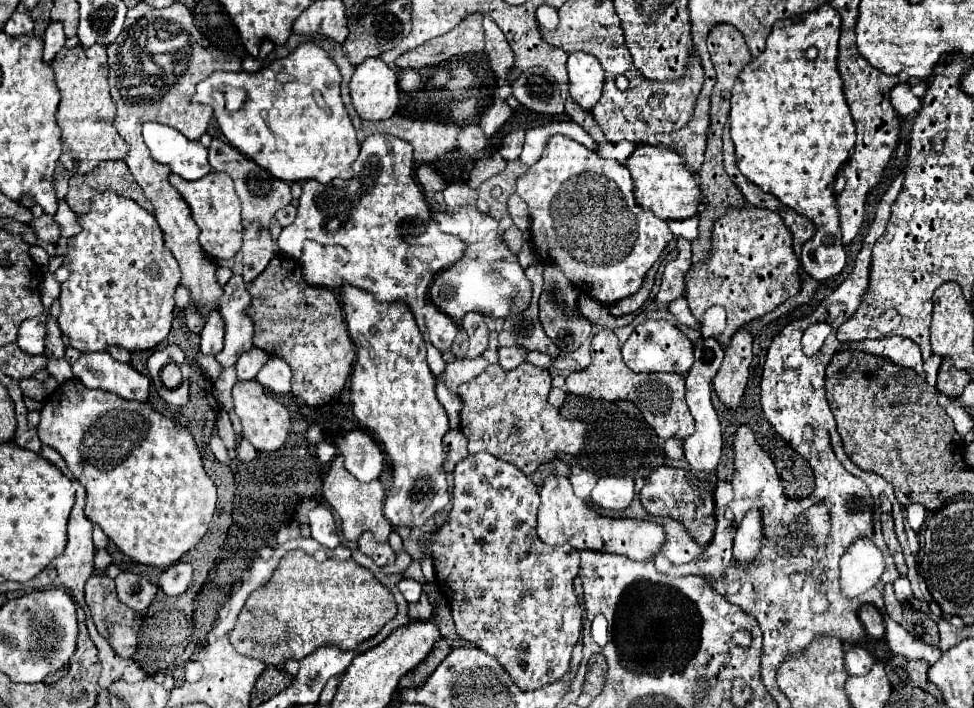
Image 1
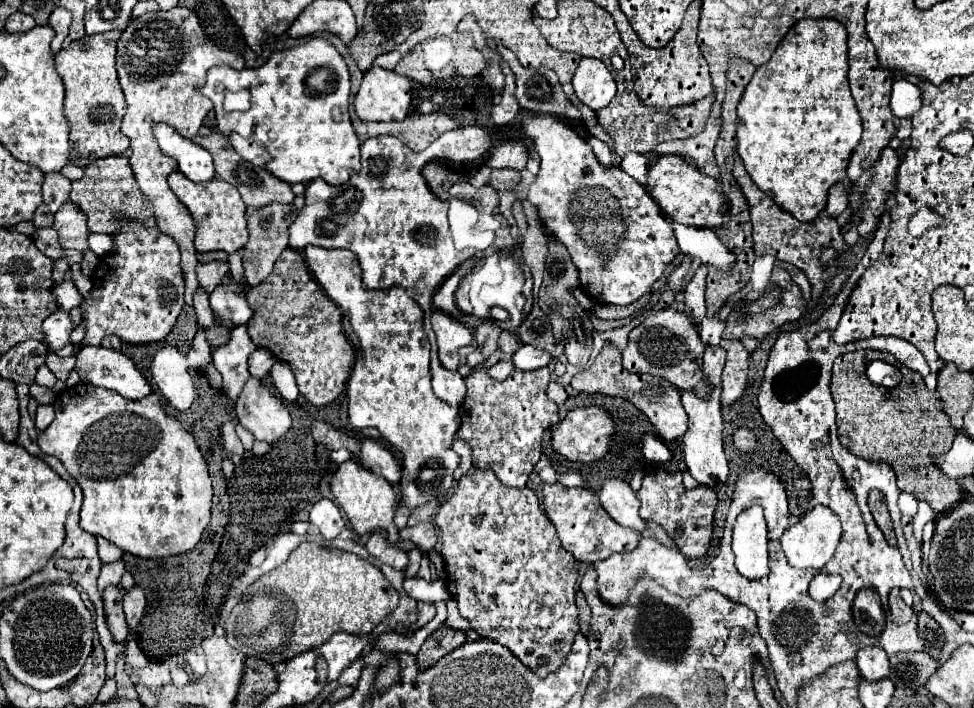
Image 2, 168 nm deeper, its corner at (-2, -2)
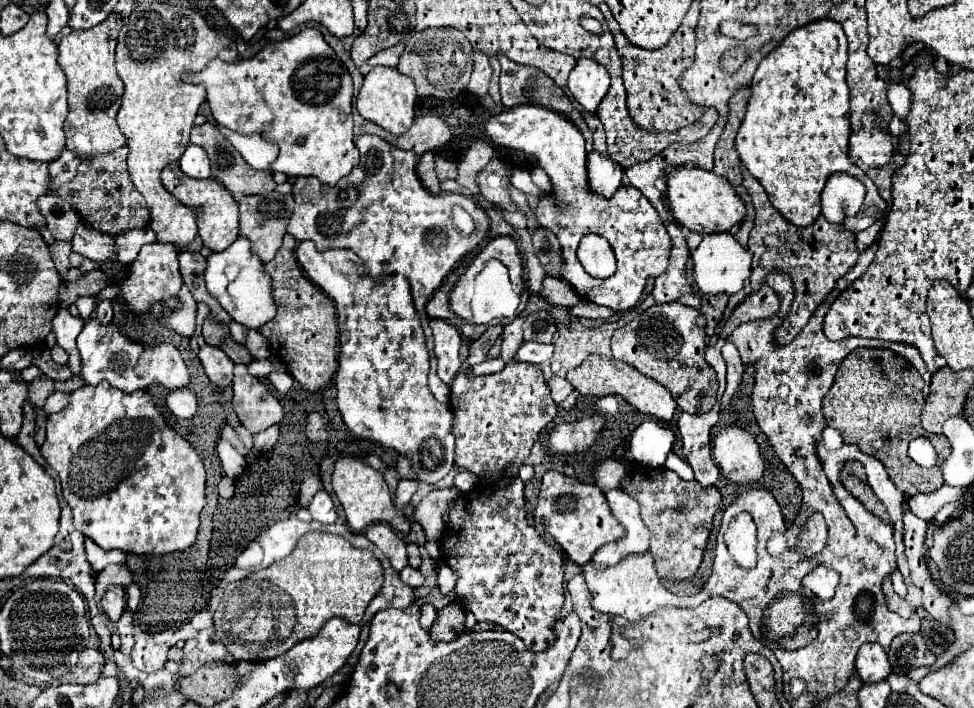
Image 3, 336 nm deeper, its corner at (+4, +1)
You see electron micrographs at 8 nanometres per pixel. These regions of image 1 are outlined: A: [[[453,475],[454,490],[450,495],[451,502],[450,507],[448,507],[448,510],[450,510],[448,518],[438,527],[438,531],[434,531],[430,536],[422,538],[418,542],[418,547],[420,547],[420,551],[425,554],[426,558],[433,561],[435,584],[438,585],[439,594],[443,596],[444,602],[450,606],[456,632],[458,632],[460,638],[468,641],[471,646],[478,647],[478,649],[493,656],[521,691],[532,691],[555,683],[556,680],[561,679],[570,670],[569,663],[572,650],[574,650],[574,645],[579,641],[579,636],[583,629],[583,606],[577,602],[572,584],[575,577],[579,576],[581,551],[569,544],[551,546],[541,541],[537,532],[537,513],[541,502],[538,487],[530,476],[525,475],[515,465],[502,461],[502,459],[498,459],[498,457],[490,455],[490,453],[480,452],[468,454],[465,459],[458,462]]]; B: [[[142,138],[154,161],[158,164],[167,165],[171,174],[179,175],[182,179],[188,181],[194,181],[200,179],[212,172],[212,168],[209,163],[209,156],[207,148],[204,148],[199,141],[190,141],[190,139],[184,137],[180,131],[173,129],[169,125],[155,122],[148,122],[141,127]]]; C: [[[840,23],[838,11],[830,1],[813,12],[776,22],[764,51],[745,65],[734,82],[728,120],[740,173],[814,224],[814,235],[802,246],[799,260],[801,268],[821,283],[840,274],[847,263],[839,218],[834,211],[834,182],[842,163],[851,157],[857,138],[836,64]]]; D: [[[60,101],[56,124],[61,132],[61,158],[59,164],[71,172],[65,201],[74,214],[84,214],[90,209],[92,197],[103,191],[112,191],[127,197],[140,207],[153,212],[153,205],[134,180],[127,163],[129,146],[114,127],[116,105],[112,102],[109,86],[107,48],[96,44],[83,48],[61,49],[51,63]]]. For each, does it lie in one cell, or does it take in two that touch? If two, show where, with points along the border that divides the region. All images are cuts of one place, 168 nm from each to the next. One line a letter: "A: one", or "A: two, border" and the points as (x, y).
A: one
B: one
C: one
D: two, border (124, 160), (106, 160), (100, 162), (88, 172), (71, 174)

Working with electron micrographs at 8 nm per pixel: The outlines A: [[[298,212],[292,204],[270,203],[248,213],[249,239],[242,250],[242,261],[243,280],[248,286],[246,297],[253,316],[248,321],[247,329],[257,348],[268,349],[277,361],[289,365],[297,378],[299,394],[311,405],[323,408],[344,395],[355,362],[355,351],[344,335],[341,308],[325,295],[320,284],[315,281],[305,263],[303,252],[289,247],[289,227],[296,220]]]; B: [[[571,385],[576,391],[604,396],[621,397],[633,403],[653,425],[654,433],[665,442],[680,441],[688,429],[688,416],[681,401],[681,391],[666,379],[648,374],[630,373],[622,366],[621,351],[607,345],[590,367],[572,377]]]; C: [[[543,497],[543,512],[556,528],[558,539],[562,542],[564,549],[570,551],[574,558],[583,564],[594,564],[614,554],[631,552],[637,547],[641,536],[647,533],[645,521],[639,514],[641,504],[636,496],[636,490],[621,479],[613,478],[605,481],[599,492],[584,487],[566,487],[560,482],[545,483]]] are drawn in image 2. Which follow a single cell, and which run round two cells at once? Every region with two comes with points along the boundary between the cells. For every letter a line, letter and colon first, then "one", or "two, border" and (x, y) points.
A: two, border (288, 247), (279, 255), (270, 273), (261, 282), (248, 287)
B: one
C: two, border (597, 492), (600, 505), (620, 525), (632, 528), (641, 535)

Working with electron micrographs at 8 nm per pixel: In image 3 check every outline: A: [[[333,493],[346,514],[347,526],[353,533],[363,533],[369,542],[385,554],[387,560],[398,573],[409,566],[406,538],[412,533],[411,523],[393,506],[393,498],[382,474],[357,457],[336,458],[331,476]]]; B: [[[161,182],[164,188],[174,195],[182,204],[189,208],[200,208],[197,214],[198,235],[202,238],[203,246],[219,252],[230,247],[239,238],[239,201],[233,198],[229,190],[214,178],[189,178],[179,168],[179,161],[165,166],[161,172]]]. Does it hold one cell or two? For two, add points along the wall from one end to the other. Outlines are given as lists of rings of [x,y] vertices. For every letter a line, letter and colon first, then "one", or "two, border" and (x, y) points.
A: two, border (363, 533), (372, 524), (384, 522), (399, 535), (404, 536)
B: one

